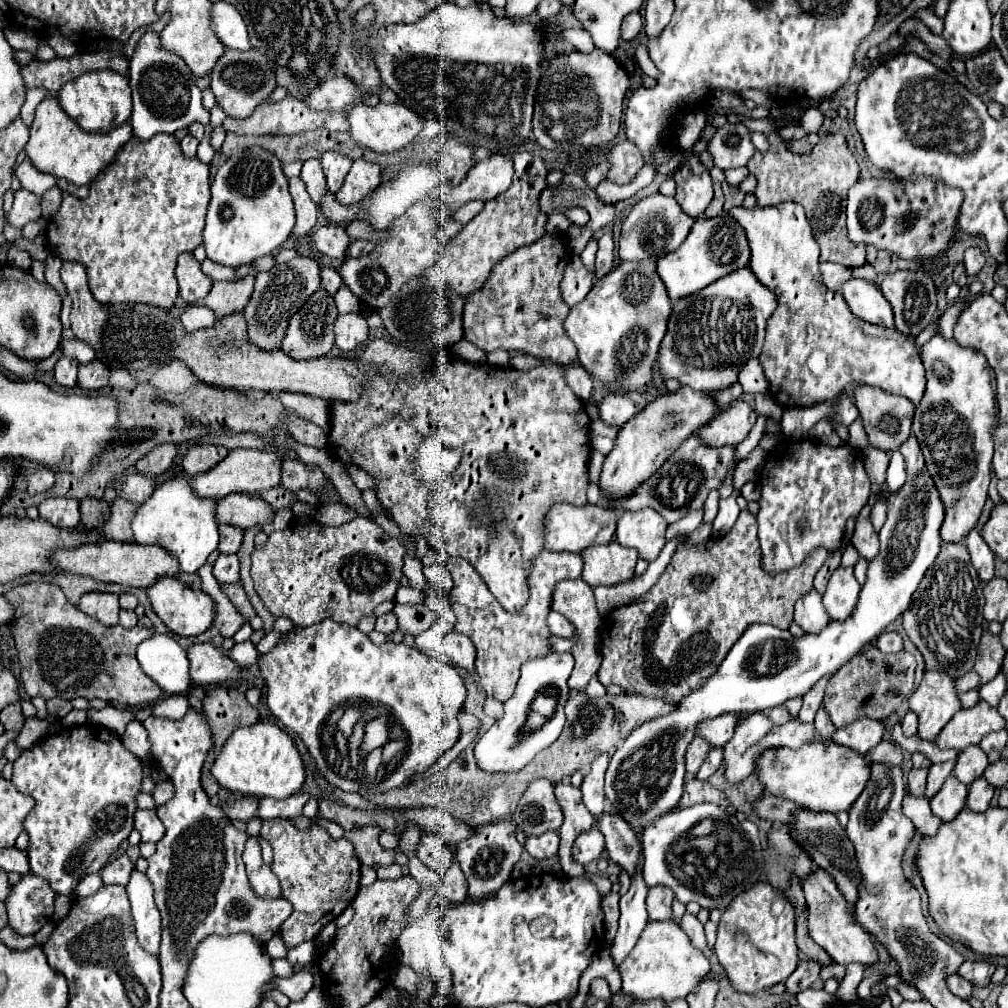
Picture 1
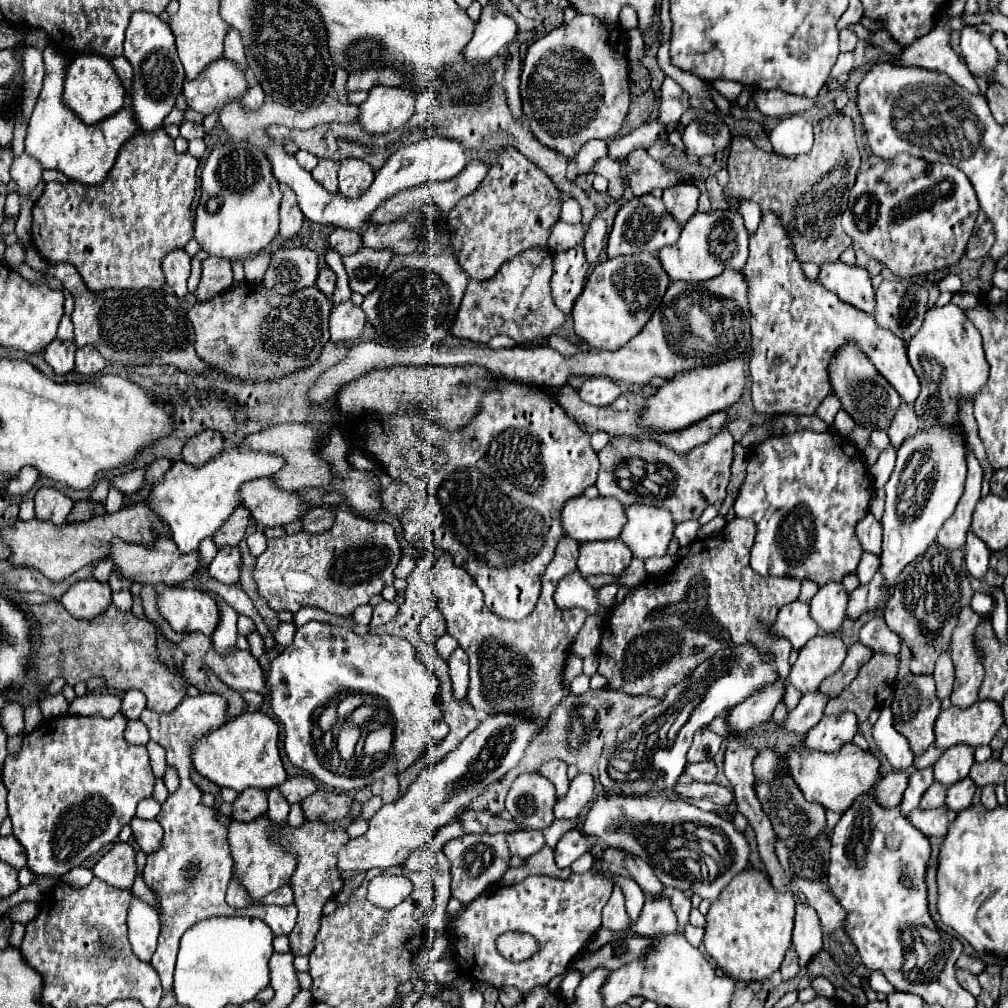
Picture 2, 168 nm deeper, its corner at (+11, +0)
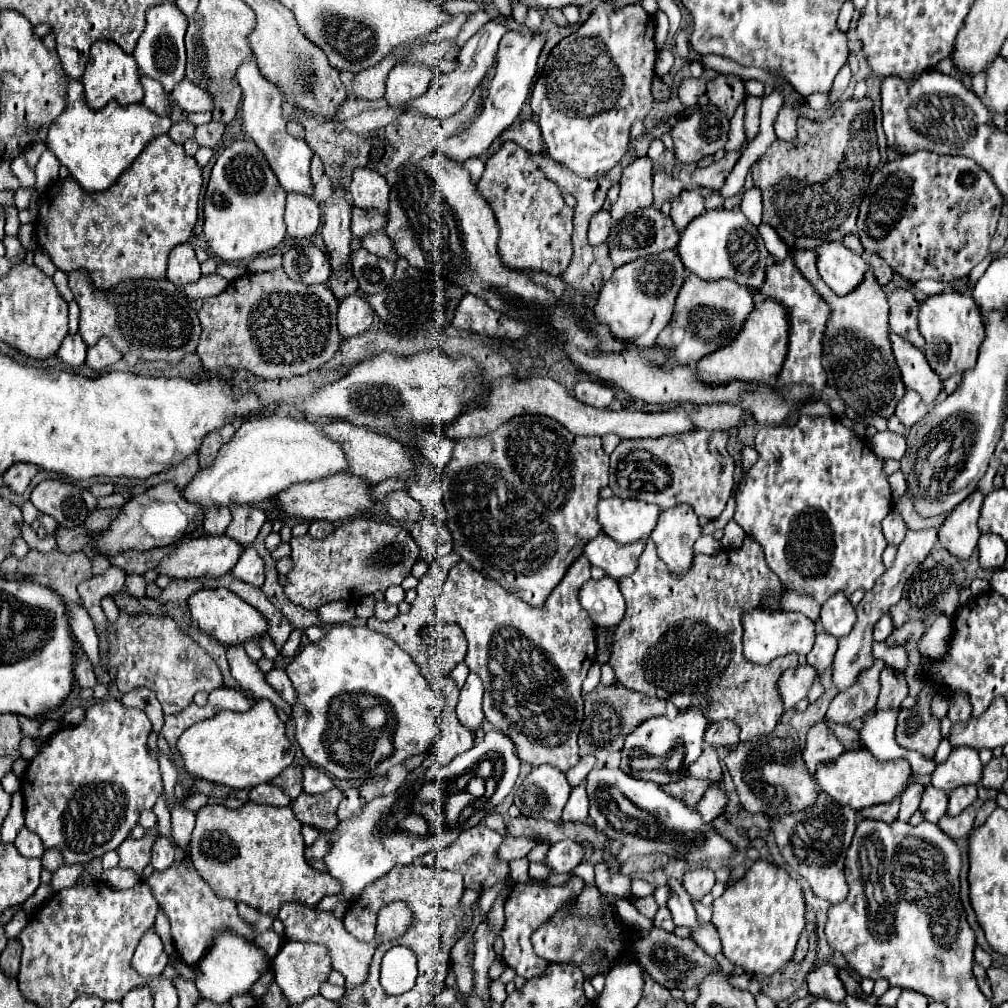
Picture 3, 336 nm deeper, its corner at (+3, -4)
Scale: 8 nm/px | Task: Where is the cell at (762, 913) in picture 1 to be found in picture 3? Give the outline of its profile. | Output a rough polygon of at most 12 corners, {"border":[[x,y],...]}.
{"border":[[757,859],[713,901],[723,955],[771,975],[795,953],[805,899]]}

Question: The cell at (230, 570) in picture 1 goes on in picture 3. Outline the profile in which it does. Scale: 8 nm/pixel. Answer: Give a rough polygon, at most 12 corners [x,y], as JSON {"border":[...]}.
{"border":[[245,547],[231,575],[261,587],[265,565],[253,547]]}

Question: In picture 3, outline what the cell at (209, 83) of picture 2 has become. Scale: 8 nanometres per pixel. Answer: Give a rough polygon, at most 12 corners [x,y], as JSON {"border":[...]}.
{"border":[[183,79],[173,101],[189,113],[211,111],[211,95]]}

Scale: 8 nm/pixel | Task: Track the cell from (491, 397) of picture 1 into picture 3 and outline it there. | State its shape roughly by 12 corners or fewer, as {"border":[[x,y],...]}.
{"border":[[523,415],[457,441],[447,525],[539,607],[601,529],[599,437]]}

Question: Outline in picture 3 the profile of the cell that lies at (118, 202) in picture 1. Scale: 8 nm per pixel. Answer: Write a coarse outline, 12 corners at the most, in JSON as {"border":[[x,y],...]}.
{"border":[[155,137],[105,191],[39,197],[35,239],[97,289],[165,279],[201,167]]}

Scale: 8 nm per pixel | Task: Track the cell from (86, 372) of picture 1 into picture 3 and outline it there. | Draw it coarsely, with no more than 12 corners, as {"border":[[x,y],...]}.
{"border":[[99,339],[87,349],[87,365],[101,371],[121,359],[121,353]]}

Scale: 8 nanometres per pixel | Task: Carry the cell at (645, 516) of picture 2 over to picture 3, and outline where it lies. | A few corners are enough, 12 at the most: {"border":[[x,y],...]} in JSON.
{"border":[[689,505],[661,513],[651,539],[671,573],[693,565],[701,535]]}

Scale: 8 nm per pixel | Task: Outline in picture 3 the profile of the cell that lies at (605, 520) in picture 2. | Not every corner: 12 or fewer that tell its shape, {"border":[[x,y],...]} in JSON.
{"border":[[609,497],[597,511],[605,535],[635,543],[651,535],[663,509]]}

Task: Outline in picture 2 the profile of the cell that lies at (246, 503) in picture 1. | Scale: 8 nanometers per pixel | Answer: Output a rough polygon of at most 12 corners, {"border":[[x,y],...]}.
{"border":[[271,479],[247,481],[239,505],[261,527],[287,525],[307,511],[295,491]]}

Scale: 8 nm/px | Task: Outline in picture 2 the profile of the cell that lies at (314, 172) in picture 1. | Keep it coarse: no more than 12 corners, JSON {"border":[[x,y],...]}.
{"border":[[297,151],[297,163],[313,171],[317,165],[317,157],[307,151]]}

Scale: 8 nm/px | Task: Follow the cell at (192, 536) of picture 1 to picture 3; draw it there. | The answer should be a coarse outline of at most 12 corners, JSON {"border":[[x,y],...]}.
{"border":[[239,425],[183,489],[205,511],[349,471],[323,427]]}

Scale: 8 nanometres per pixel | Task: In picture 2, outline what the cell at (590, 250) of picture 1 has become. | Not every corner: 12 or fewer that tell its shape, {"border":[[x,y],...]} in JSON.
{"border":[[557,221],[549,247],[565,251],[581,245],[587,225]]}

